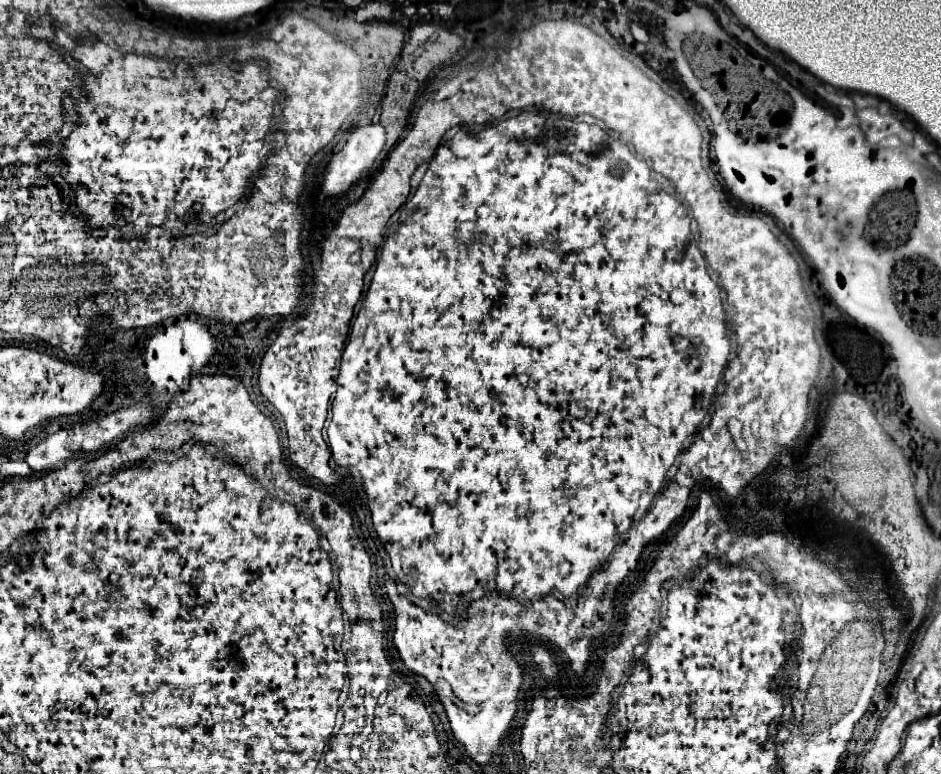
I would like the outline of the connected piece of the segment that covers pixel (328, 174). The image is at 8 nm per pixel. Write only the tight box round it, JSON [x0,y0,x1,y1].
[322,124,386,196]

